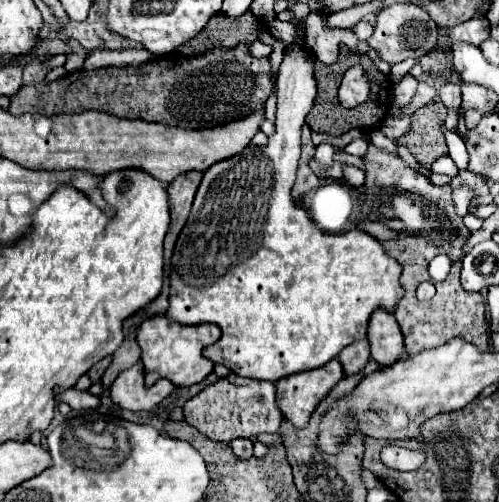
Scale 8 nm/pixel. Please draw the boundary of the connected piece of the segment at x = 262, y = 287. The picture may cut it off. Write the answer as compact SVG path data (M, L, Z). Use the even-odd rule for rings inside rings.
M301 44L289 48L293 52L285 52L277 78L279 122L267 146L247 146L241 154L213 164L203 174L189 220L171 256L169 308L165 312L177 324L217 324L221 338L207 346L203 356L227 366L237 376L269 382L327 364L351 340L367 336L367 322L375 308L393 310L403 296L403 288L399 286L401 266L383 252L379 240L359 228L343 234L319 230L307 212L291 200L289 192L301 154L301 126L313 106L317 82L313 80L309 56L305 56Z

